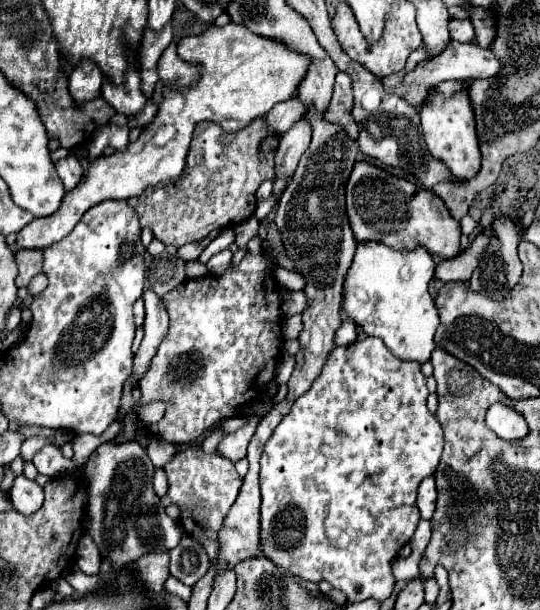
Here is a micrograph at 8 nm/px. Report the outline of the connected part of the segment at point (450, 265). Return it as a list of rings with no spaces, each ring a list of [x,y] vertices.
[[[481,231],[477,235],[477,239],[473,241],[473,245],[463,251],[461,255],[457,255],[455,259],[447,259],[447,261],[441,261],[437,267],[435,267],[435,279],[443,281],[443,283],[449,283],[449,281],[463,281],[463,279],[469,279],[473,269],[477,267],[477,259],[479,255],[485,251],[487,243],[489,243],[489,235],[491,231]]]

